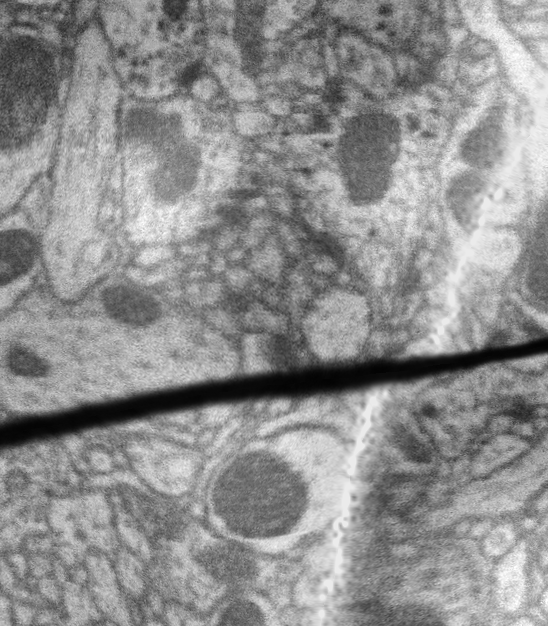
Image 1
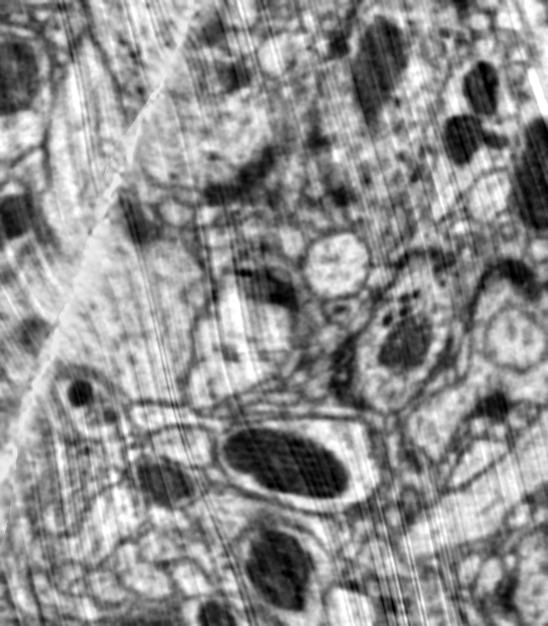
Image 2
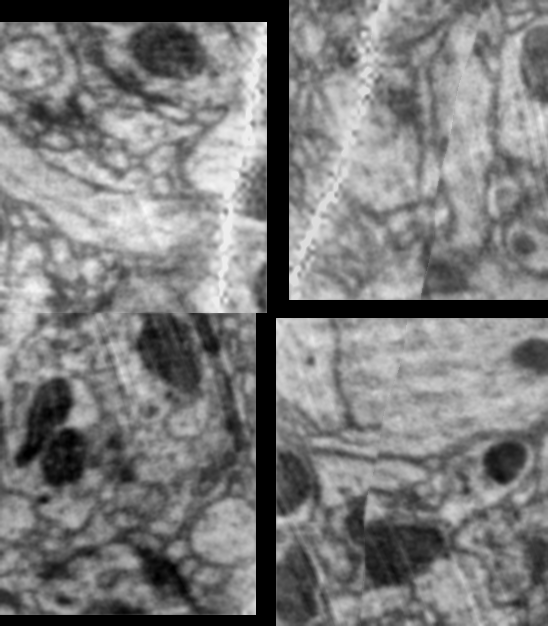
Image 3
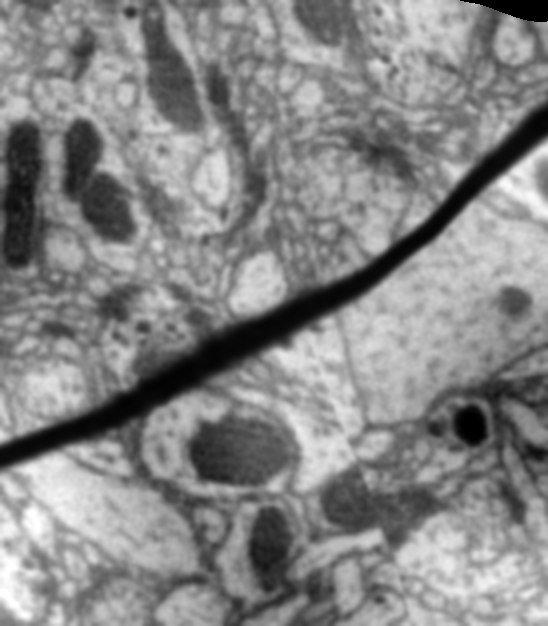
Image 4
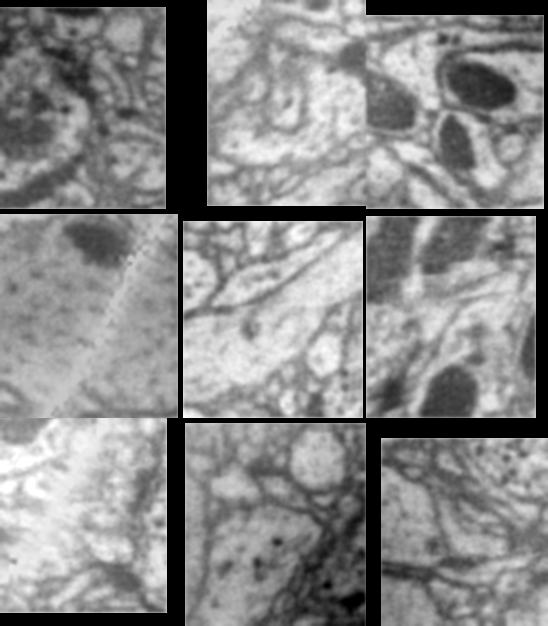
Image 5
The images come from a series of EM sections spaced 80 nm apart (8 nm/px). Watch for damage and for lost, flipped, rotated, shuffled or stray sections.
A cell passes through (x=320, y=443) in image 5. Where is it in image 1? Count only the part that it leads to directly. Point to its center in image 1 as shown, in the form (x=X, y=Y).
(x=341, y=323)

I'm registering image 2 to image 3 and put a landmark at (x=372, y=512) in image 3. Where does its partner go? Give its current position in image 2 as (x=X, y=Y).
(x=174, y=450)

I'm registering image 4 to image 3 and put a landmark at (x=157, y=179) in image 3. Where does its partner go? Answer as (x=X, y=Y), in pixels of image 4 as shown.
(x=126, y=460)

